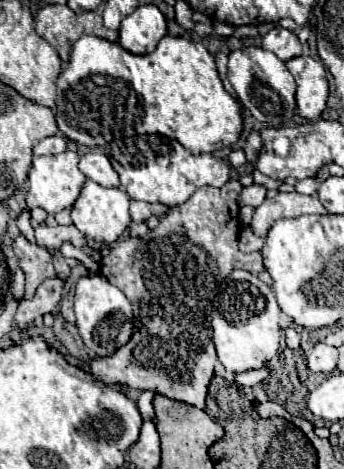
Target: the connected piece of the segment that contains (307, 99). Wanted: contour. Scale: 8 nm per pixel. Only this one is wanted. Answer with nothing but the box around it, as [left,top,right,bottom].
[286,56,328,120]

